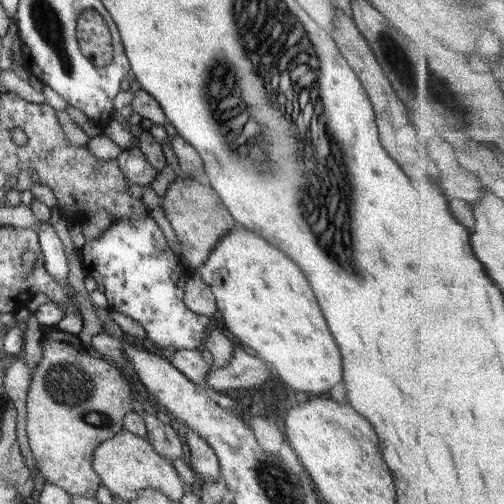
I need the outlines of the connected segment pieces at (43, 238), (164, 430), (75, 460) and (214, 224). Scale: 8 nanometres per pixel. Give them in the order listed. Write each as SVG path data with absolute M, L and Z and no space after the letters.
M42 221L38 236L45 268L60 284L67 284L69 262L54 227L48 221Z
M144 415L147 428L147 441L155 451L165 459L176 460L183 458L182 440L170 425L163 424L156 416Z
M48 329L43 333L41 345L43 356L31 375L27 396L26 436L29 446L46 481L60 486L70 496L95 498L103 482L93 467L94 451L100 443L124 431L124 417L138 408L137 402L120 368L90 356L79 335Z
M175 179L160 198L160 205L180 241L180 256L193 268L202 266L222 236L238 224L223 205L219 194L204 179Z

